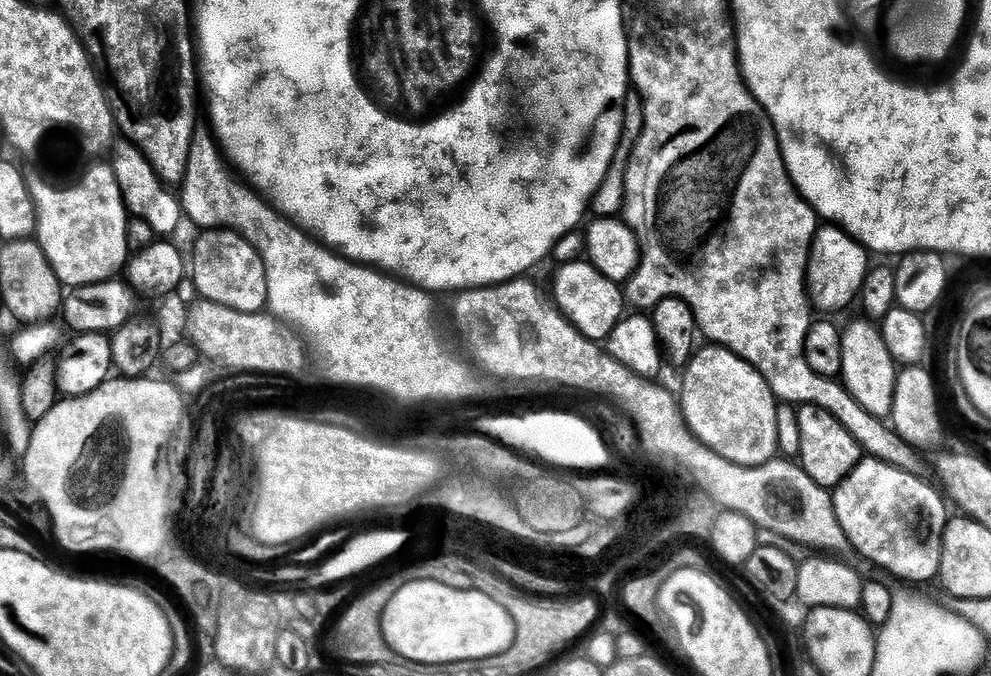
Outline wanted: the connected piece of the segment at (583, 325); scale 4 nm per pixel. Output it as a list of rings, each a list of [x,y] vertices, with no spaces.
[[[587,259],[572,260],[556,272],[556,307],[586,337],[597,342],[607,341],[608,335],[626,315],[626,296],[621,285],[615,284]]]

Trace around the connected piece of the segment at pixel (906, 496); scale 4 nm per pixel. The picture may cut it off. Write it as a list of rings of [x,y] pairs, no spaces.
[[[865,458],[858,466],[854,466],[854,470],[850,470],[848,477],[832,492],[834,508],[842,528],[846,530],[849,545],[853,549],[857,548],[870,563],[904,580],[935,581],[943,560],[944,532],[950,521],[949,505],[941,489],[935,483],[927,484],[924,478],[894,464],[887,464],[885,460]]]

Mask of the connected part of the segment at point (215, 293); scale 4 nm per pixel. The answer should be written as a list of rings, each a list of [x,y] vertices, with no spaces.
[[[213,228],[199,233],[196,249],[190,252],[190,280],[196,283],[201,297],[210,302],[220,303],[231,310],[242,312],[264,312],[268,308],[268,274],[264,257],[259,248],[252,244],[244,235],[230,228]]]

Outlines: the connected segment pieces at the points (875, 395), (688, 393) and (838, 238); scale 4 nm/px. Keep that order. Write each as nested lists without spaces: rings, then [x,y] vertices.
[[[871,319],[856,320],[853,324],[844,324],[842,328],[842,370],[840,376],[845,388],[850,394],[854,394],[857,402],[872,416],[888,418],[892,415],[894,406],[894,394],[896,393],[896,377],[898,375],[898,365],[896,359],[892,357],[892,351],[888,349],[888,342],[884,338],[883,331],[876,328]]]
[[[709,343],[707,347],[701,347],[682,372],[684,385],[680,388],[678,408],[682,413],[682,420],[684,416],[685,422],[688,423],[687,431],[701,444],[737,466],[753,468],[777,459],[780,451],[778,446],[778,401],[776,395],[770,390],[766,378],[762,378],[762,374],[754,365],[746,362],[728,348],[722,348],[714,343]]]
[[[824,226],[817,231],[816,241],[812,243],[812,258],[808,261],[808,282],[811,297],[817,309],[821,313],[832,314],[828,312],[840,312],[853,299],[859,297],[860,291],[864,288],[864,280],[868,277],[870,267],[870,253],[864,245],[859,244],[849,232],[844,231],[839,226]]]

